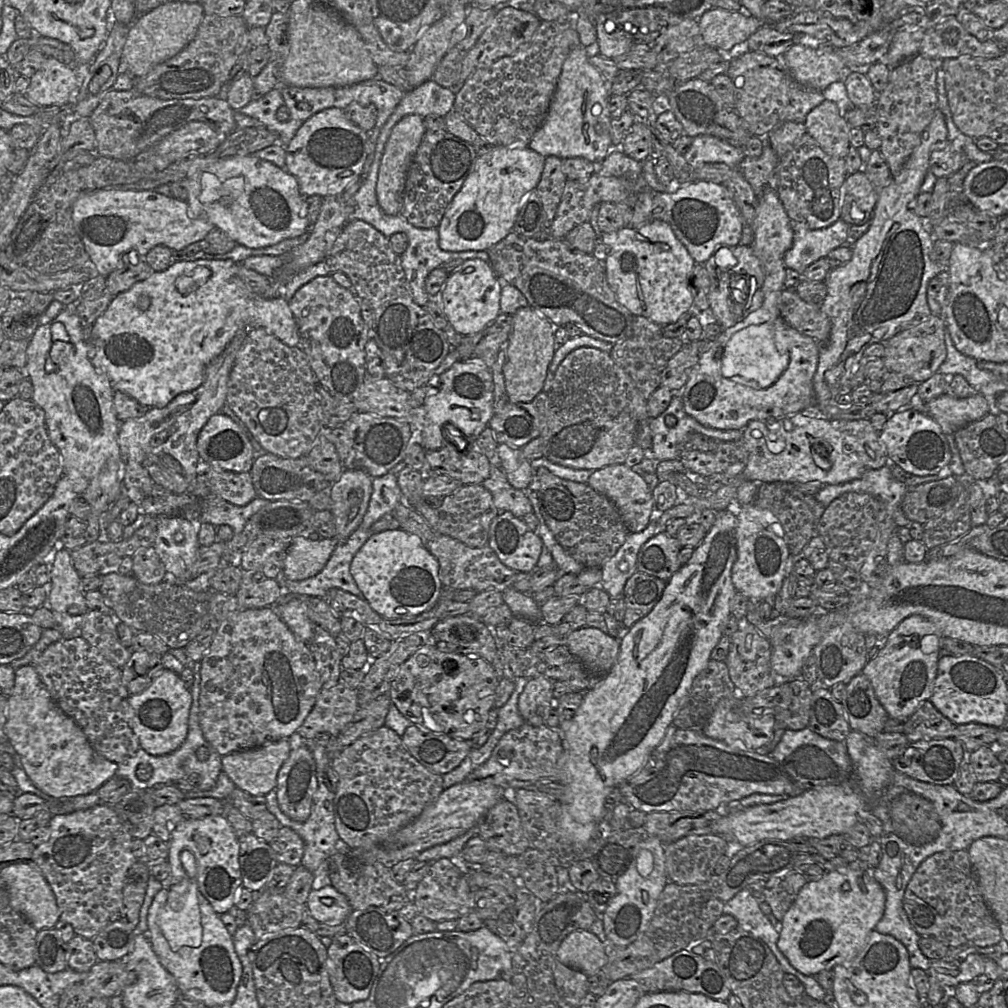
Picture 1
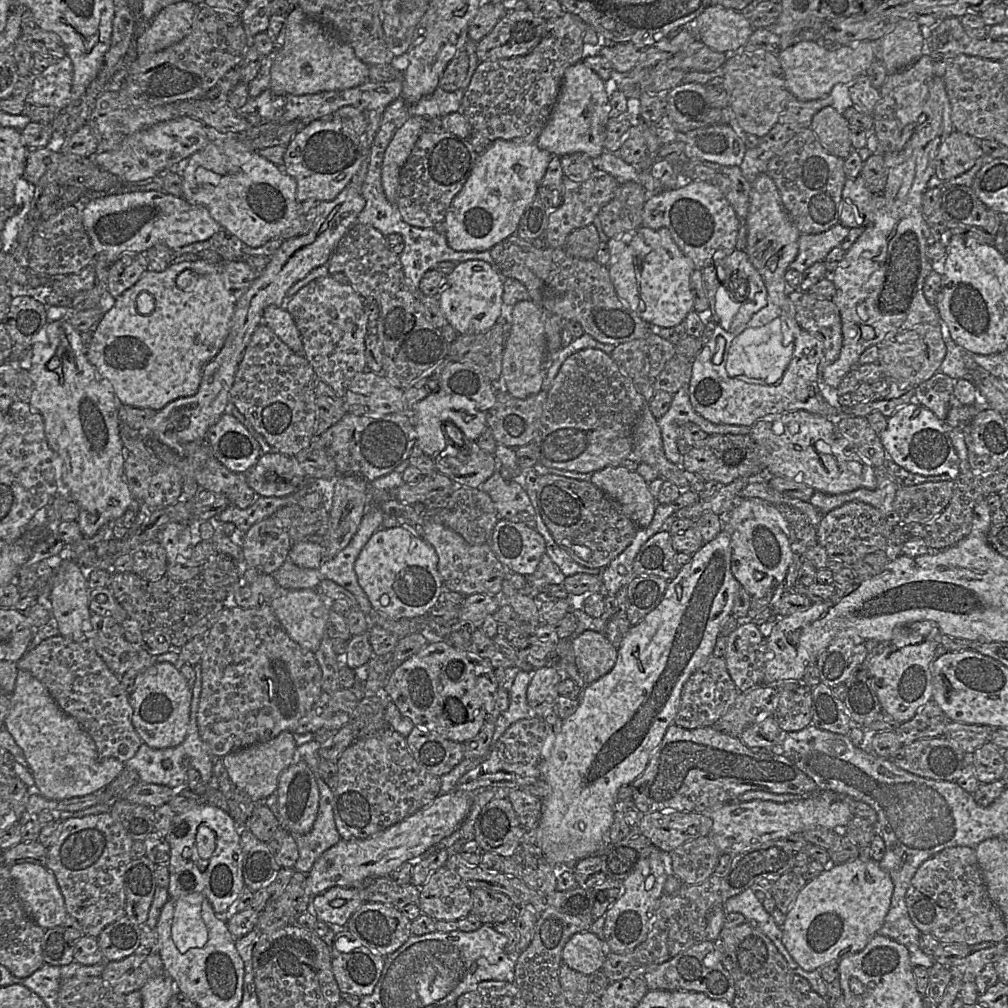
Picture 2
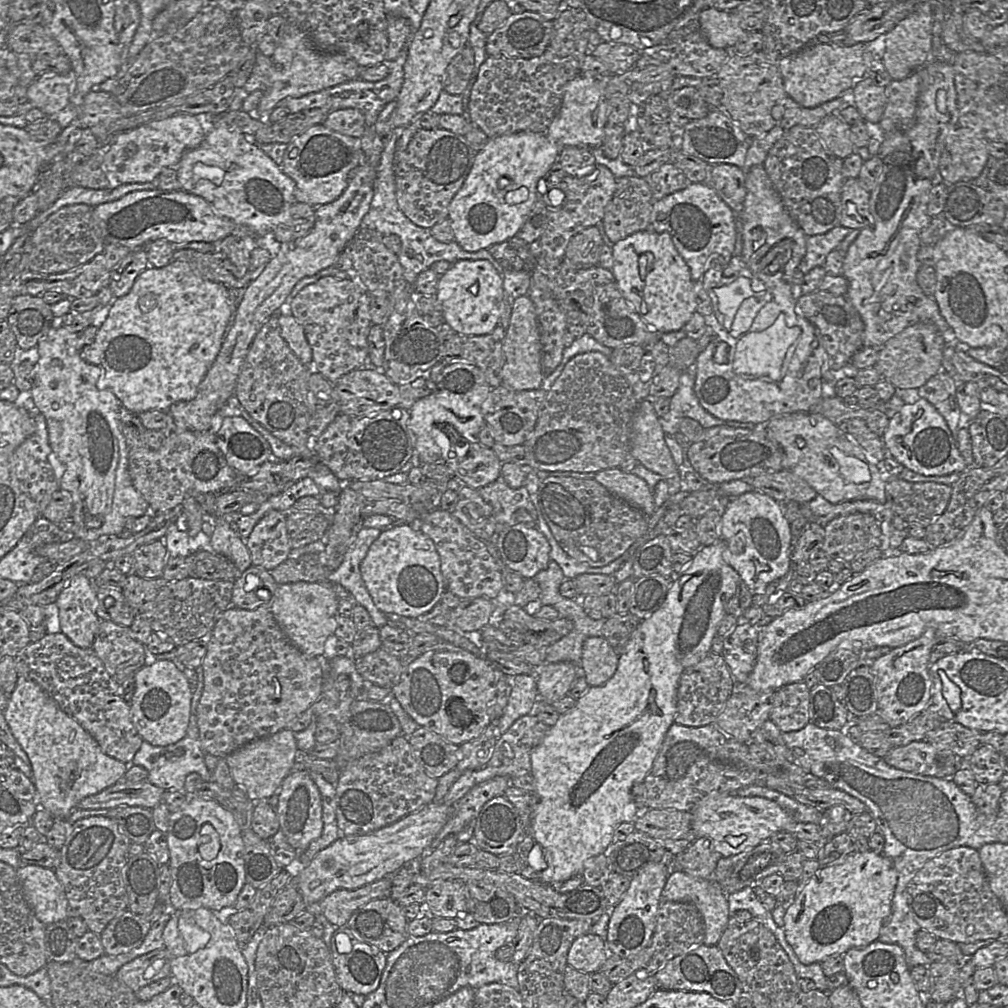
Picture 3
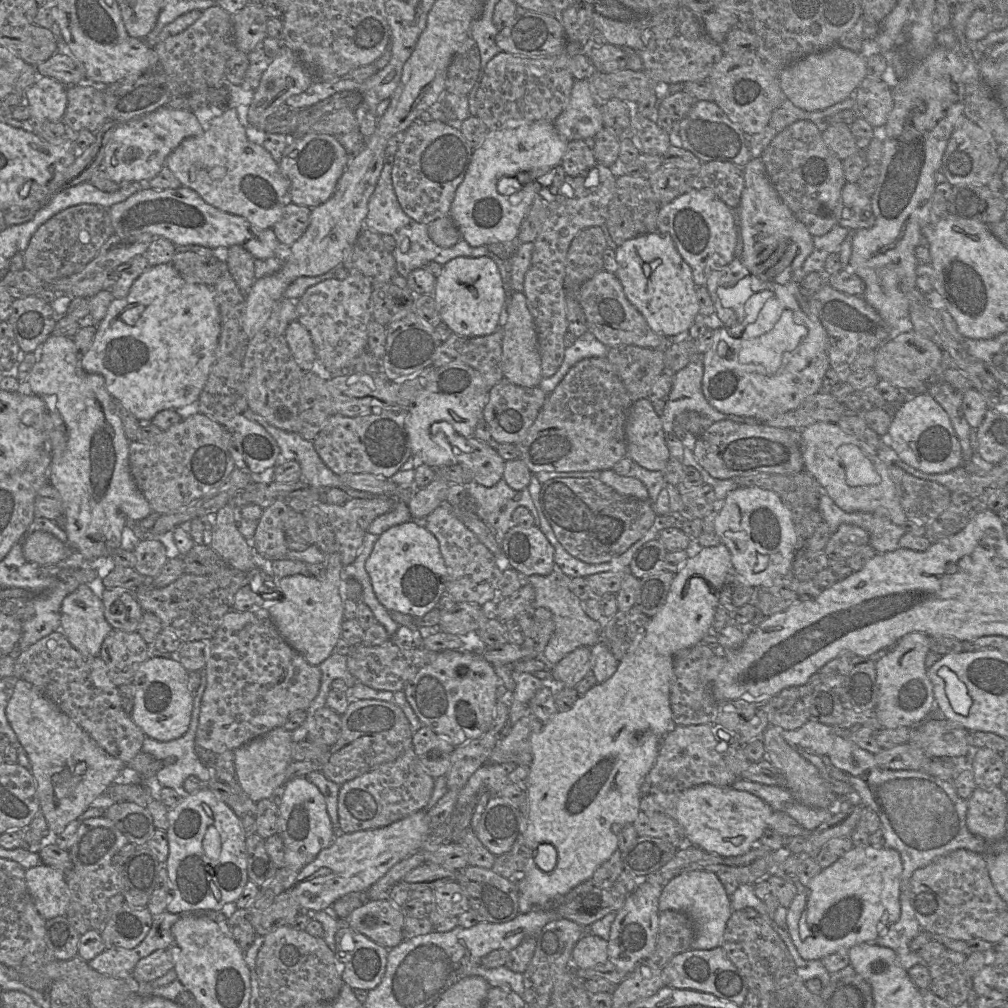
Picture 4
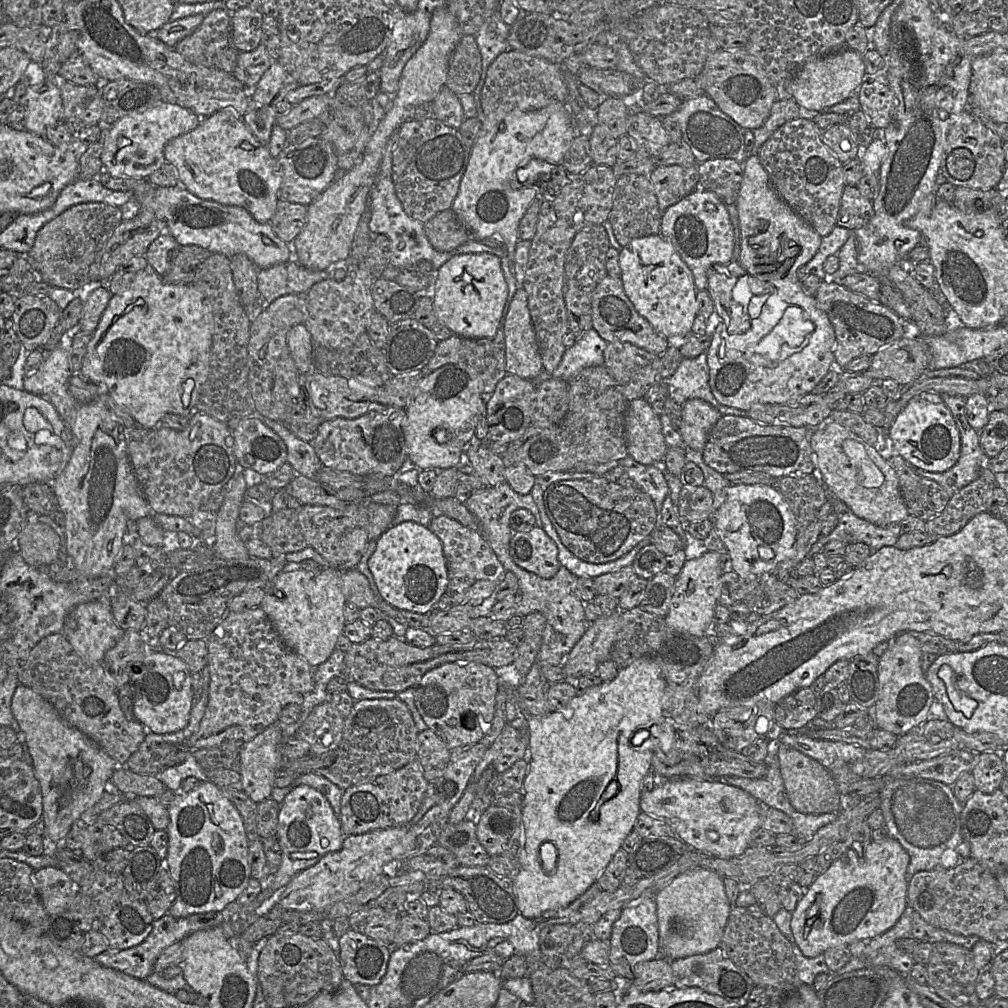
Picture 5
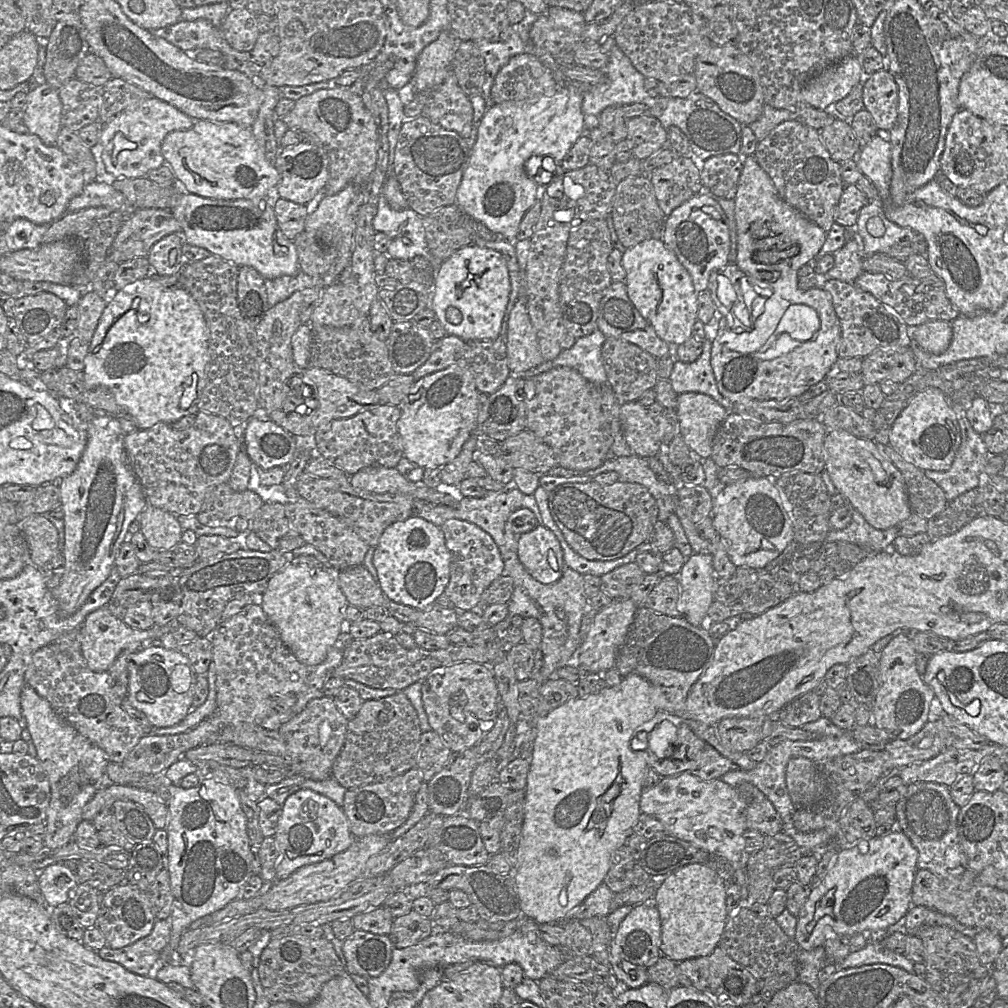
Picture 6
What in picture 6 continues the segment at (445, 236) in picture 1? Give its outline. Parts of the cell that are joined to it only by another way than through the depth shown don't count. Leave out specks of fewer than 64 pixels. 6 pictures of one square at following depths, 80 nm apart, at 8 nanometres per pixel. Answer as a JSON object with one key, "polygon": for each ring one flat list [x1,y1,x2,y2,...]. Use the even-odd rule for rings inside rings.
{"polygon":[[566,84,558,86,555,94,543,96,535,102,506,101,489,107,478,123,476,142,470,150,469,162,463,172,455,203,492,232,501,233,507,241,516,241,519,224,535,203,538,187,538,183,526,174,525,163,531,156,544,156,533,165,533,175,542,179,550,170,544,167,544,161,551,164,551,168,562,162,571,147,586,131,582,103,583,93,575,85]]}

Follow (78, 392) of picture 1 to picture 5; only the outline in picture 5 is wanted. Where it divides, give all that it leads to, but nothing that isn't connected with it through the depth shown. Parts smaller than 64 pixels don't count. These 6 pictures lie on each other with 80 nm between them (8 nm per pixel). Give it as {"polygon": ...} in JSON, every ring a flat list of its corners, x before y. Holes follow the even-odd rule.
{"polygon":[[58,345,46,353,42,365,36,372,25,375,23,387,28,392,48,399,75,436,75,445,69,462,50,484,57,498,59,509,65,515,66,552,72,558,80,575,92,578,113,568,115,557,123,545,127,521,152,516,152,513,130,462,123,420,101,402,94,401,86,404,76,402,68,391,68,380,73,373,69,352]]}

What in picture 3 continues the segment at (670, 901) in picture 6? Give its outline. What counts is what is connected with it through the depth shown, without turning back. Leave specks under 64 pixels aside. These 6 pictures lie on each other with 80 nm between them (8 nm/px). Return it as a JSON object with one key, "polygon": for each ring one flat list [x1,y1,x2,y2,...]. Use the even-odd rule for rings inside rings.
{"polygon":[[671,870,662,891,662,900,692,903,703,918,703,944,717,945,730,913,727,894,713,877,701,879,680,870]]}

